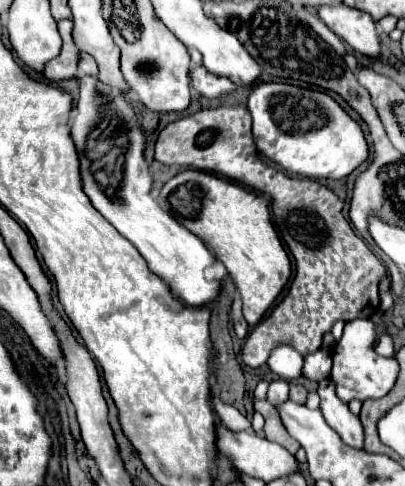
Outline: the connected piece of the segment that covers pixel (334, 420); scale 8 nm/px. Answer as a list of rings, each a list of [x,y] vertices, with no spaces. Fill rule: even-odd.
[[[331,377],[319,381],[317,393],[321,397],[321,413],[325,421],[339,433],[339,437],[343,437],[347,445],[361,449],[363,447],[363,425],[359,417],[349,411],[347,403],[339,401],[335,393],[335,381],[331,381]]]

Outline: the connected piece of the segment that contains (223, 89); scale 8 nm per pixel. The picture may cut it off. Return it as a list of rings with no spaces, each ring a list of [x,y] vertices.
[[[203,65],[193,67],[189,75],[191,75],[193,89],[205,99],[219,99],[219,97],[233,93],[237,89],[237,85],[231,79],[215,75],[215,73],[207,71]]]

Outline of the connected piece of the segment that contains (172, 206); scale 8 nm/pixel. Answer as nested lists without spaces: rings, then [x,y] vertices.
[[[187,169],[161,187],[157,201],[163,203],[185,229],[199,235],[215,253],[215,259],[225,265],[241,293],[243,317],[249,327],[255,327],[291,277],[289,255],[271,223],[267,197],[215,175]]]

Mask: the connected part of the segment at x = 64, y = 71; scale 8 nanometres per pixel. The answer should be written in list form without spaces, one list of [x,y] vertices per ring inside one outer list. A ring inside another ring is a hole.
[[[67,19],[59,21],[59,33],[63,39],[63,47],[61,47],[59,57],[49,61],[45,69],[45,77],[51,83],[75,79],[79,75],[79,49],[71,37],[71,29],[73,29],[73,21],[67,21]]]

